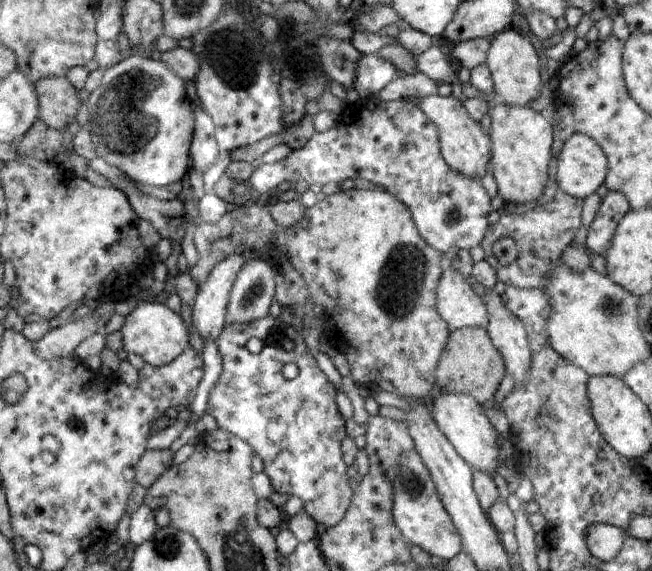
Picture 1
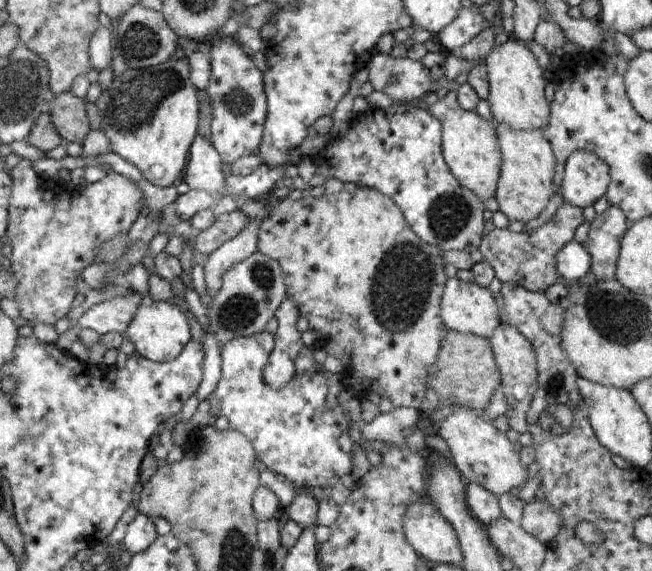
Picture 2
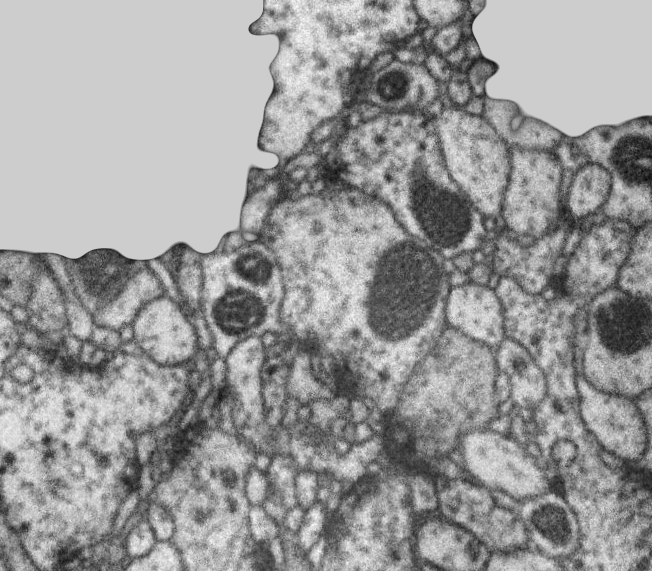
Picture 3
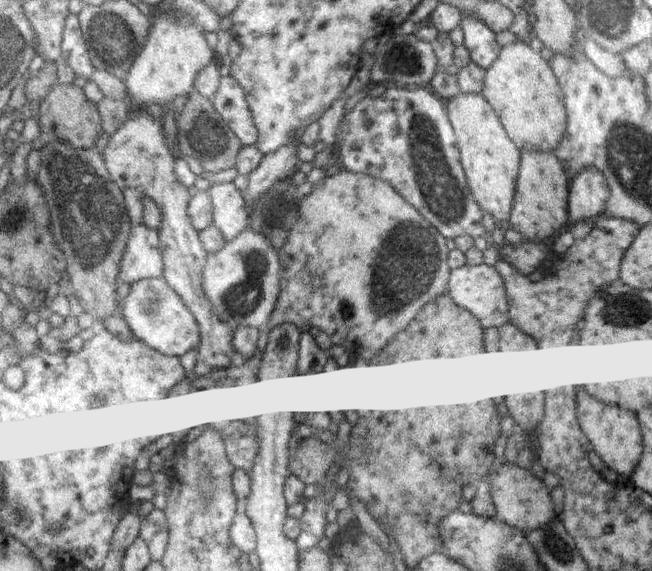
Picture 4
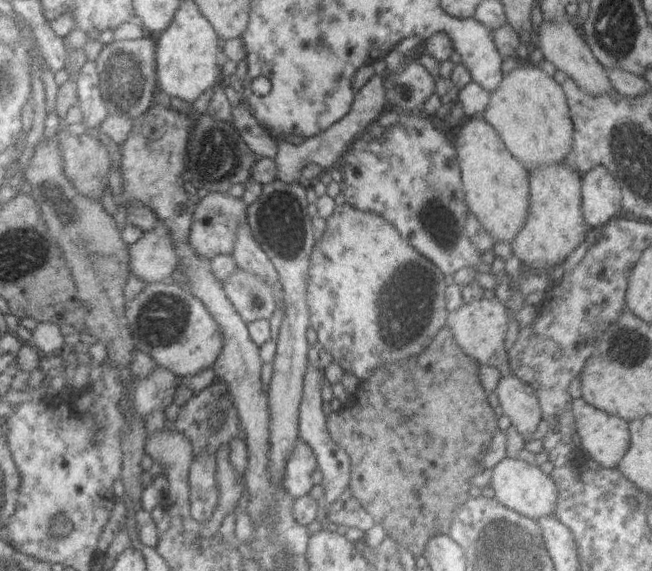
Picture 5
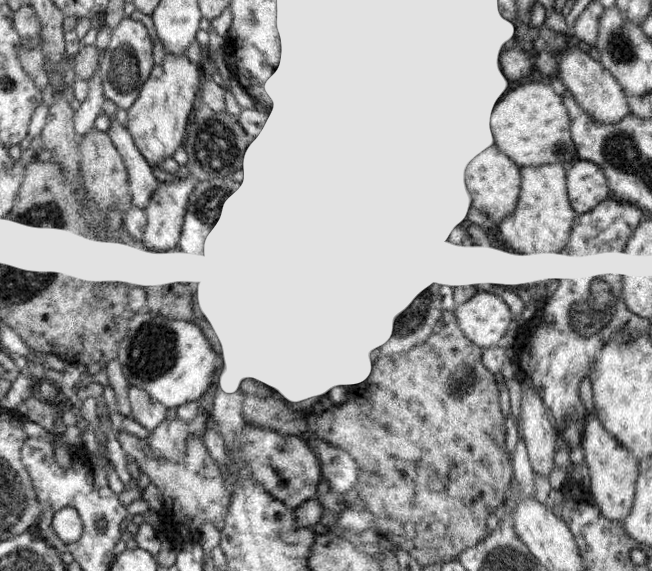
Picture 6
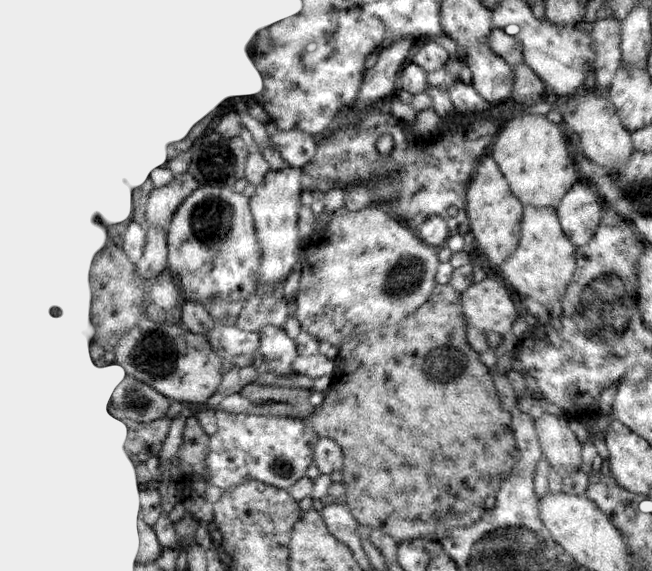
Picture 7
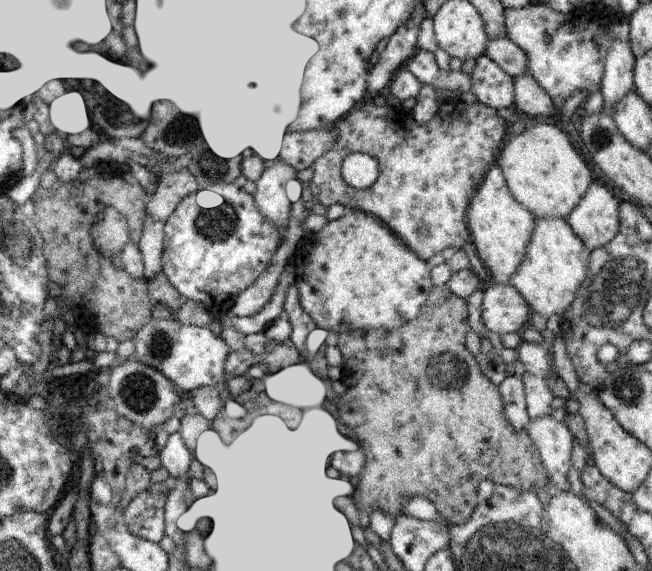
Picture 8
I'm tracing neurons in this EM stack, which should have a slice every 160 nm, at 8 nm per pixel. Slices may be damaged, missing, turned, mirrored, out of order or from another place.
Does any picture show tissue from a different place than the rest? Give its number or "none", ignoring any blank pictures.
none

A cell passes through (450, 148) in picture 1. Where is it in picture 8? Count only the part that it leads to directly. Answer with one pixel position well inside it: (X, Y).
(501, 228)

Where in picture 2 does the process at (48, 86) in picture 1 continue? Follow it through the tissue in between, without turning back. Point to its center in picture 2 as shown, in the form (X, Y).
(70, 117)

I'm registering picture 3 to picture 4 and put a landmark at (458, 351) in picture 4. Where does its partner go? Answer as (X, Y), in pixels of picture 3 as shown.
(466, 381)

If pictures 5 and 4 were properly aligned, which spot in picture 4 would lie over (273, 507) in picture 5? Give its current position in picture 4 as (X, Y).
(265, 512)

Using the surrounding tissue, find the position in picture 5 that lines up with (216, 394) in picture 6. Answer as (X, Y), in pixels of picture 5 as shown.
(236, 374)

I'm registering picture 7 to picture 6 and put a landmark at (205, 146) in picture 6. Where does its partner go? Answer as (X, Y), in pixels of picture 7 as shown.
(207, 159)

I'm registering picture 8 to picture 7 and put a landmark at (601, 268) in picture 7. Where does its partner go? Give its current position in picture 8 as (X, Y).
(609, 265)

